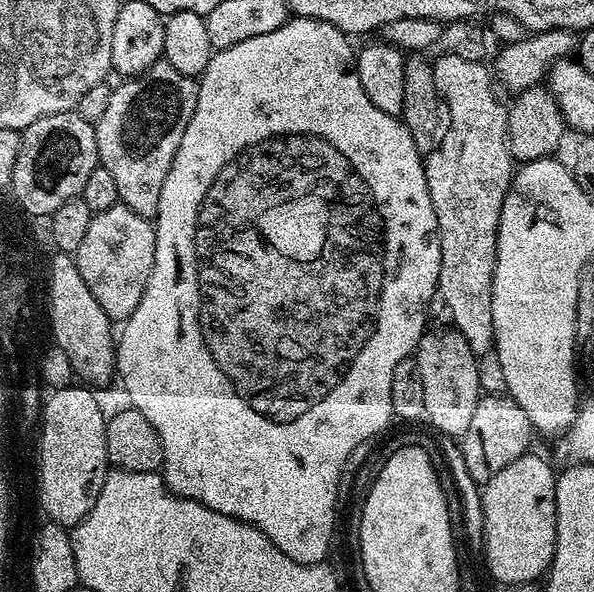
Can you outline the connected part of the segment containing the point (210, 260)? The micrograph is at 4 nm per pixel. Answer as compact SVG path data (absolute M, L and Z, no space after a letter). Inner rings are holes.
M300 17L300 18L298 18L298 19L291 19L291 20L288 20L288 22L287 22L287 24L285 24L285 25L283 25L283 26L281 26L281 28L280 28L280 29L278 29L278 30L277 30L277 31L269 31L269 35L257 35L257 36L256 36L256 37L254 37L254 38L253 38L253 39L245 39L245 43L237 43L237 44L236 44L236 45L234 45L234 46L233 46L233 47L229 47L229 48L228 48L228 49L220 49L220 50L218 50L218 52L216 52L216 53L215 53L215 54L214 54L214 56L212 56L212 59L211 59L211 61L210 61L210 62L209 62L209 63L208 63L208 64L207 64L207 70L205 70L205 71L204 71L204 73L203 73L203 74L201 74L201 76L200 76L200 77L199 77L199 78L198 78L198 81L197 81L197 84L198 84L198 87L199 87L199 94L198 94L198 95L197 95L197 107L196 107L196 108L195 108L195 110L194 110L194 111L193 111L193 119L189 119L189 127L185 127L185 135L181 135L181 147L177 147L177 155L173 155L173 167L169 167L169 175L165 175L165 187L161 187L161 203L160 203L160 204L159 204L159 210L158 210L158 211L157 211L157 215L156 215L156 216L155 216L155 217L154 217L154 219L153 219L153 224L154 224L154 226L155 226L155 258L154 258L154 259L153 259L153 271L152 271L152 272L151 272L151 274L150 274L150 275L149 275L149 283L148 283L148 284L147 284L147 286L146 286L146 287L145 287L145 295L141 295L141 303L137 303L137 311L133 311L133 315L132 315L132 316L131 316L131 317L129 317L129 318L127 318L127 320L126 320L126 321L124 321L124 322L122 322L122 325L121 325L121 329L123 329L123 334L122 334L122 333L121 333L121 332L120 332L120 333L119 333L119 334L118 334L118 337L117 337L117 352L116 352L116 355L115 355L115 363L116 363L116 366L117 366L117 377L118 377L118 380L120 380L120 379L121 379L121 380L123 380L123 385L124 385L124 387L125 387L125 388L127 388L127 397L128 397L128 399L129 399L129 400L131 400L131 401L128 401L128 402L129 402L129 405L130 405L130 408L132 408L132 409L136 409L136 410L137 410L137 411L141 411L141 415L145 415L145 419L149 419L149 423L153 423L153 427L154 427L154 428L155 428L155 430L156 430L156 431L157 431L157 435L158 435L158 436L159 436L159 438L160 438L160 439L161 439L161 443L162 443L162 444L163 444L163 467L162 467L162 470L161 470L161 476L162 476L162 478L163 478L163 480L164 480L164 481L166 481L166 482L167 482L167 488L168 488L168 489L170 489L170 490L171 490L171 492L173 492L173 493L176 493L176 495L177 495L177 496L179 496L179 497L187 497L187 498L189 498L189 499L190 499L190 500L191 500L191 501L199 501L199 502L200 502L200 503L202 503L202 504L203 504L203 505L204 505L204 506L205 506L205 507L209 507L209 508L210 508L210 509L212 509L212 510L213 510L213 511L217 511L217 512L218 512L218 513L220 513L220 514L221 514L221 515L229 515L229 516L230 516L230 517L235 517L235 518L236 518L236 519L238 519L238 520L239 520L239 521L244 521L244 523L245 523L245 524L247 524L247 525L252 525L252 526L253 526L253 527L257 527L257 528L258 528L258 529L259 529L259 530L261 530L261 532L263 532L263 534L264 534L264 535L265 535L265 536L266 536L266 537L267 537L267 538L268 538L268 539L269 539L269 540L270 540L270 541L272 541L272 543L274 543L274 545L276 545L276 546L277 546L277 547L281 547L281 551L285 551L285 555L289 555L289 559L293 559L293 560L294 560L294 561L296 561L296 562L297 562L297 563L305 563L305 564L306 564L306 565L318 565L318 564L320 564L320 563L323 563L323 562L326 562L326 561L327 561L327 560L328 560L328 558L327 558L327 552L329 552L329 551L330 551L330 549L331 549L331 540L333 540L333 539L334 539L334 537L335 537L335 517L334 517L334 515L333 515L333 514L331 514L331 512L333 512L333 511L334 511L334 509L335 509L335 500L337 500L337 499L338 499L338 497L339 497L339 480L341 480L341 479L342 479L342 477L343 477L343 468L345 468L345 467L346 467L346 465L347 465L347 460L349 460L349 459L350 459L350 457L351 457L351 456L353 456L353 455L354 455L354 453L355 453L355 448L357 448L357 447L358 447L358 445L363 445L363 444L365 444L365 443L366 443L366 441L367 441L367 440L369 440L369 439L370 439L370 437L375 437L375 436L377 436L377 435L378 435L378 433L379 433L379 432L381 432L381 431L382 431L382 429L383 429L383 428L385 428L385 427L386 427L386 425L387 425L387 424L389 424L389 423L390 423L390 421L393 421L393 414L392 414L392 411L391 411L391 388L392 388L392 387L393 387L393 371L397 371L397 363L401 363L401 359L405 359L405 358L406 358L406 357L410 357L410 356L412 356L412 354L414 354L414 353L415 353L415 352L416 352L416 349L417 349L417 347L418 347L418 345L419 345L419 341L420 341L420 339L422 339L422 337L423 337L423 335L424 335L424 332L425 332L425 330L426 330L426 329L427 329L427 328L428 328L428 325L429 325L429 324L427 324L427 308L429 308L429 307L430 307L430 305L431 305L431 300L433 300L433 299L434 299L434 300L436 300L436 297L437 297L437 290L438 290L438 287L439 287L439 268L440 268L440 267L441 267L441 247L440 247L440 246L439 246L439 228L438 228L438 227L437 227L437 215L436 215L436 214L435 214L435 212L434 212L434 211L433 211L433 203L432 203L432 202L431 202L431 200L430 200L430 199L429 199L429 187L428 187L428 186L427 186L427 180L426 180L426 179L425 179L425 171L424 171L424 170L423 170L423 167L424 167L424 164L425 164L425 161L424 161L424 158L423 158L423 157L422 157L422 156L421 156L421 154L420 154L420 153L419 153L419 152L418 152L418 151L417 151L417 147L416 147L416 146L415 146L415 144L414 144L414 143L413 143L413 135L409 135L409 131L408 131L408 130L407 130L407 129L406 129L406 128L405 128L405 126L404 126L404 125L403 125L403 122L402 122L402 120L400 120L400 118L399 118L399 117L391 117L391 116L389 116L389 114L388 114L388 113L386 113L386 112L385 112L385 111L381 111L381 107L373 107L373 103L372 103L372 102L371 102L371 100L370 100L370 99L369 99L369 95L365 95L365 87L361 87L361 79L360 79L360 78L359 78L359 76L358 76L358 75L357 75L357 71L356 71L356 70L355 70L355 58L356 58L356 54L355 54L355 53L354 53L354 52L353 52L353 49L352 49L352 53L351 53L351 45L350 45L350 43L349 43L349 42L347 42L347 41L350 41L350 40L348 40L348 38L347 38L347 37L346 37L346 36L345 36L345 35L344 35L344 33L342 33L342 32L341 32L341 30L339 30L339 29L334 29L334 27L333 27L333 26L332 26L332 25L331 25L331 24L330 24L330 23L329 23L329 22L327 22L327 21L314 21L314 20L313 20L313 19L309 19L309 18L308 18L308 17Z

